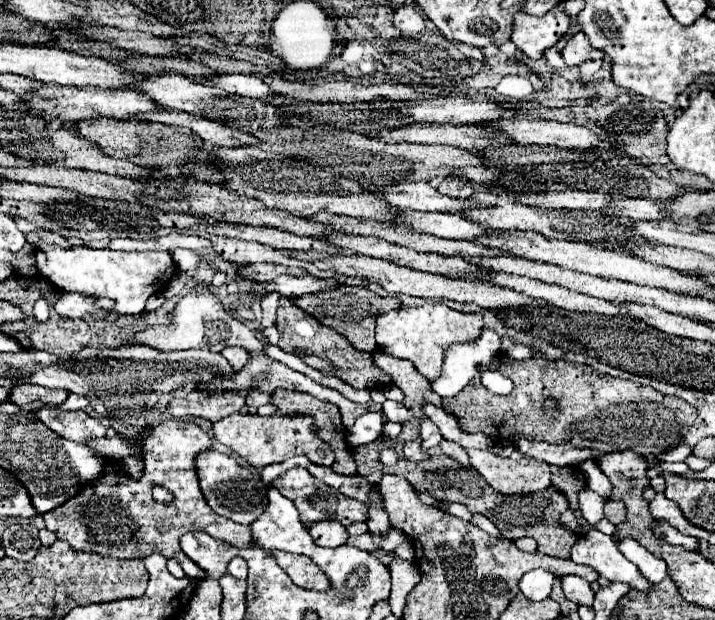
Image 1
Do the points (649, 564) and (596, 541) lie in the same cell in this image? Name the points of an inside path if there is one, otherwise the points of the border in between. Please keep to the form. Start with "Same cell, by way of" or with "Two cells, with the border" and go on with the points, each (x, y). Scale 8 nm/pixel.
Two cells, with the border (617, 542), (619, 551), (629, 561), (632, 561), (643, 574), (643, 577), (652, 584)

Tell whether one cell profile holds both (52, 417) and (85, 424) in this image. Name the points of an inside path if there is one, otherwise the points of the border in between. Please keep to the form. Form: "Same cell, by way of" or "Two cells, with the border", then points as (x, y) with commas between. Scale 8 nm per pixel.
Same cell, by way of (68, 418)

